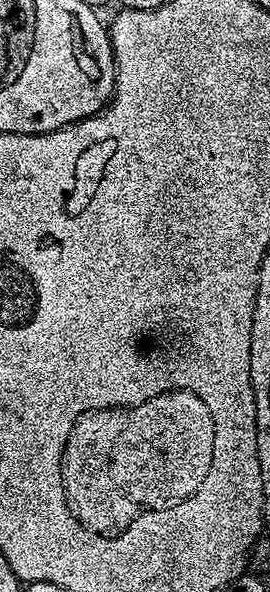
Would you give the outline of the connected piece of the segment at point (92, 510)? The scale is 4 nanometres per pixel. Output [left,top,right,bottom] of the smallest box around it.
[63,395,217,541]

